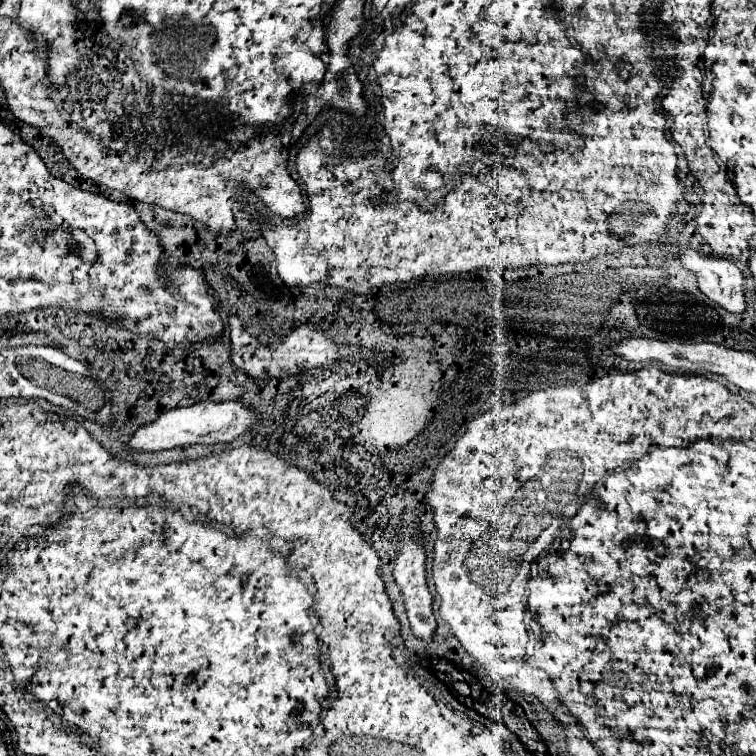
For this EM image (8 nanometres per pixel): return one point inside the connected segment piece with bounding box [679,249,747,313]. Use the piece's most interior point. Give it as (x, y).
(722, 281)

